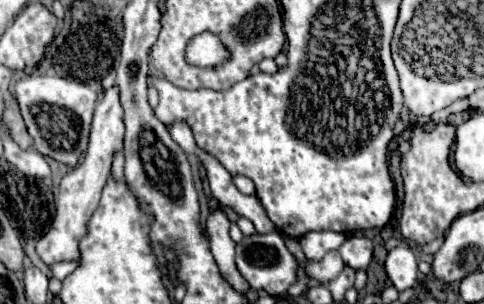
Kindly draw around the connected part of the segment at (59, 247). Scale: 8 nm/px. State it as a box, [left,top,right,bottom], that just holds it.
[36,86,124,266]

